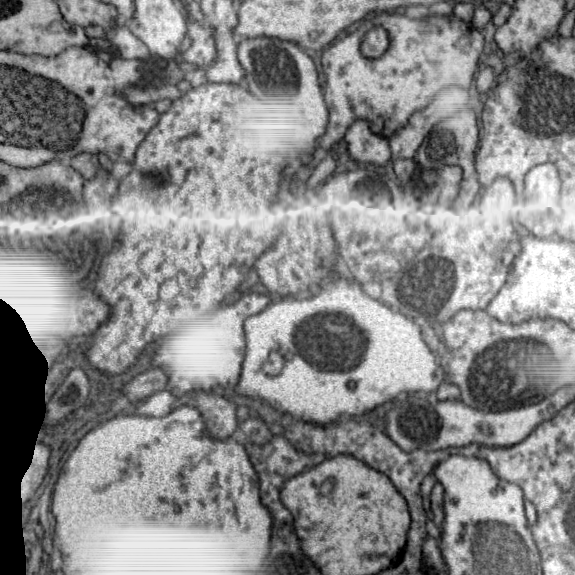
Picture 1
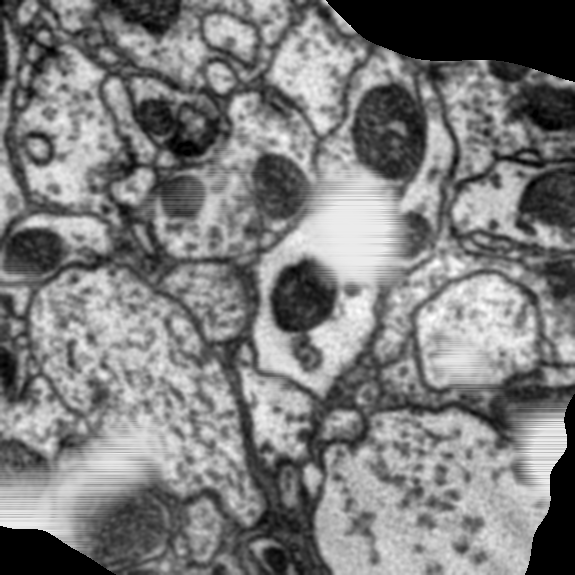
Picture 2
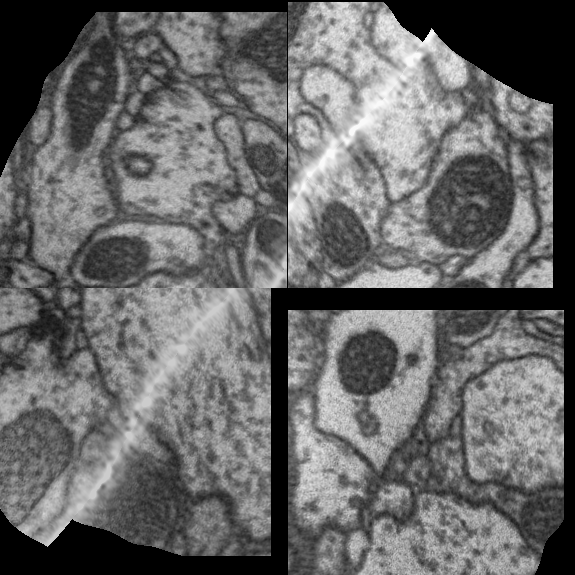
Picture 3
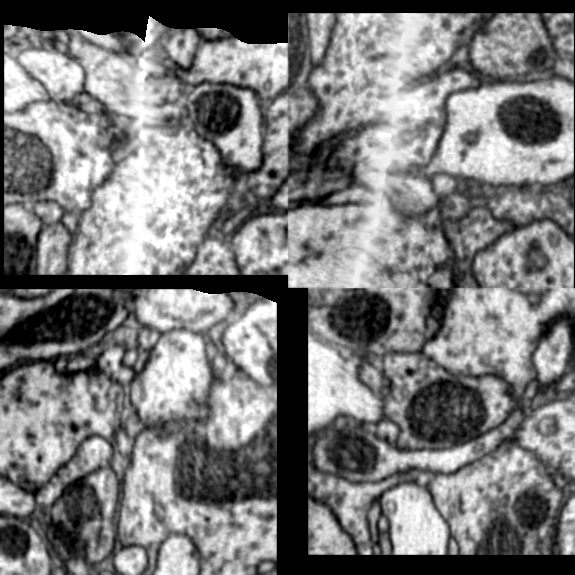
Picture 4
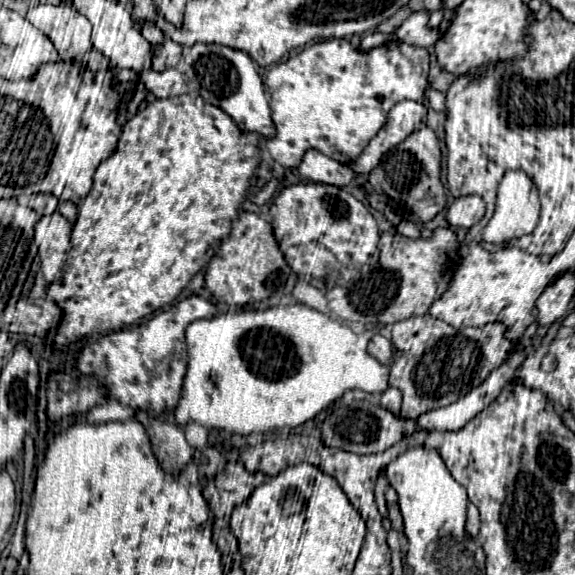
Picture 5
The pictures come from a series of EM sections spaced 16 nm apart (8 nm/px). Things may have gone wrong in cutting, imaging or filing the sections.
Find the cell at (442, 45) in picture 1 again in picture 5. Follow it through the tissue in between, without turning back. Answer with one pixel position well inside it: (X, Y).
(326, 104)

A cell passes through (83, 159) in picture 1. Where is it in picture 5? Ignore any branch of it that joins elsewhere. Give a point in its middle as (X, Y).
(46, 205)

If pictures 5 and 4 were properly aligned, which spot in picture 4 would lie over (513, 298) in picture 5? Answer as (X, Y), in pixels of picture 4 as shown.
(509, 350)

